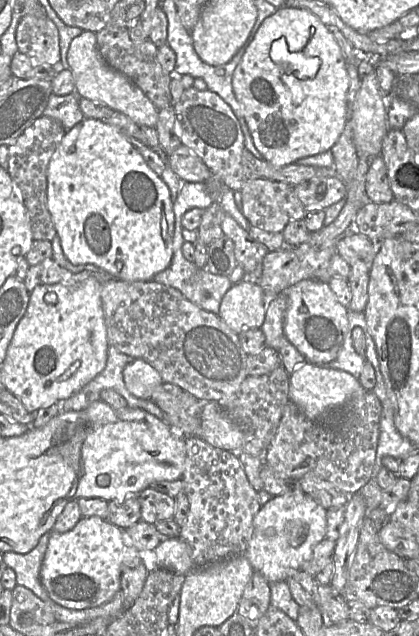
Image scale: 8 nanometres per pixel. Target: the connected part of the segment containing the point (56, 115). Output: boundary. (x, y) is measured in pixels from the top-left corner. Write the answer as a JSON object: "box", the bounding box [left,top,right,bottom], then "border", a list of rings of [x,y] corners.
{"box":[43,91,85,132],"border":[[[75,91],[65,96],[52,93],[43,115],[57,120],[68,132],[85,119],[79,107],[79,100],[80,96]]]}

